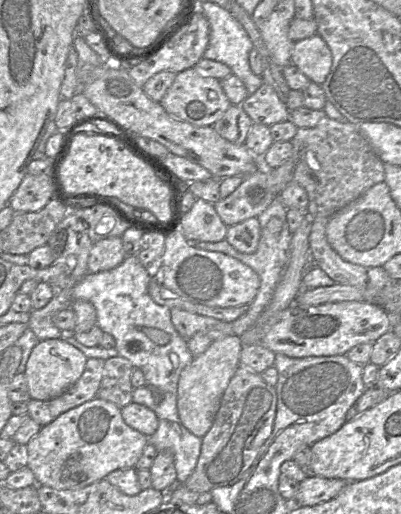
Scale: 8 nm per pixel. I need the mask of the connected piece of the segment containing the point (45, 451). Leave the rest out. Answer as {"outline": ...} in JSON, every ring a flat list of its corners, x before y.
{"outline":[[96,397,60,414,54,421,41,427,26,444,27,467,33,472,36,485,57,490,80,489,105,479,115,470,135,468,148,443,149,438,146,435,125,423,120,407]]}

